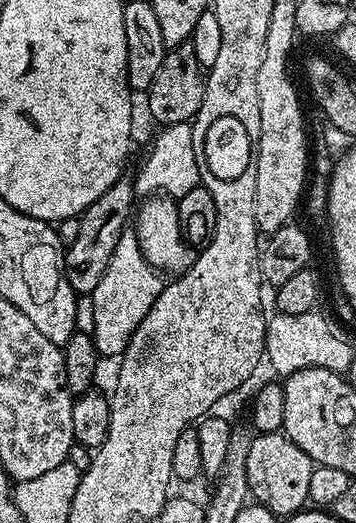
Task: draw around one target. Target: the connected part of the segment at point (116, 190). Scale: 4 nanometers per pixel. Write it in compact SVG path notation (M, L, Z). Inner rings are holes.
M121 177L86 208L78 217L78 238L67 244L64 253L64 272L66 281L70 281L70 289L74 289L77 296L91 296L92 290L102 281L102 273L106 273L106 265L110 265L110 256L114 253L114 245L118 245L120 234L129 226L134 215L134 204L138 196L136 188L127 178Z

